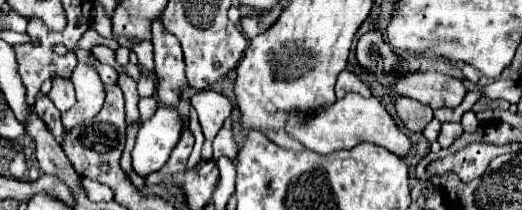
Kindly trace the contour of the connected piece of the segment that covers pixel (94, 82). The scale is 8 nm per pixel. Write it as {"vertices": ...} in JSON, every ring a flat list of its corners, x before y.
{"vertices":[[77,64,71,82,77,92,77,104,69,112,61,114,61,122,67,132,97,116,105,100,105,84,93,66]]}

